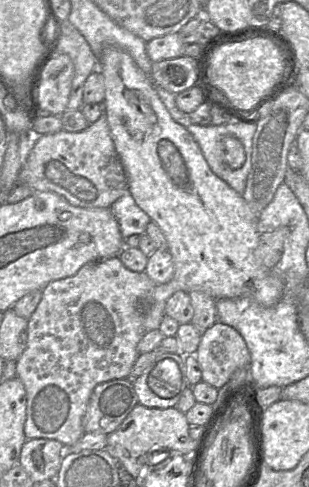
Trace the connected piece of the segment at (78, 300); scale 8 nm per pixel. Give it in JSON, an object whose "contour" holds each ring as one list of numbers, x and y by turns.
{"contour":[[115,256,105,260,88,263,81,267,76,274,67,278,52,281,44,287,41,300,31,317,28,319,26,348,16,361,16,377,22,381,26,390,26,421,24,424,24,434,27,440,37,438,55,439,65,446,72,446,84,435,85,431,82,425,82,420,93,389,98,384,104,382,127,378,139,356,137,344,145,334,143,325,143,306,146,307,148,294,156,285,160,284,155,284,145,271,131,271,124,266,118,256]]}

